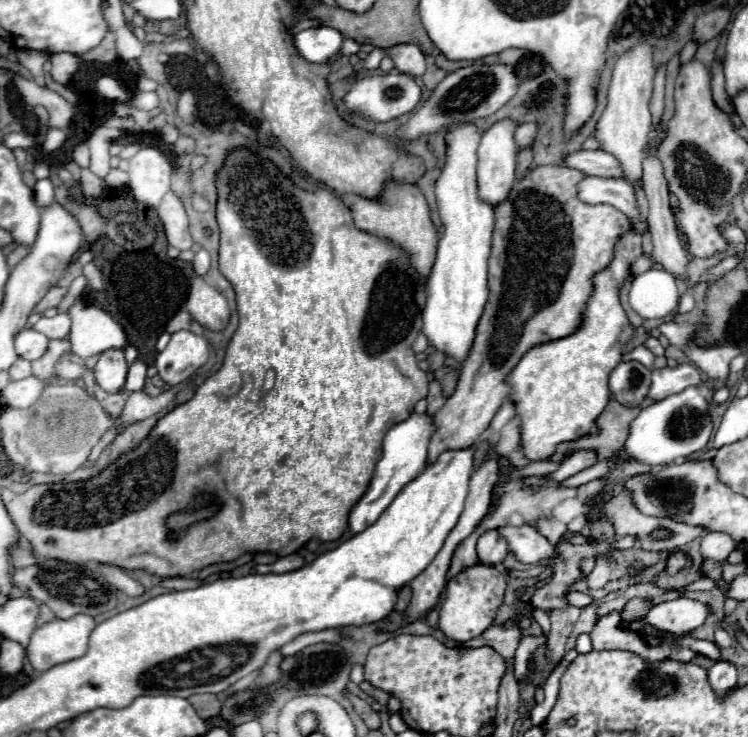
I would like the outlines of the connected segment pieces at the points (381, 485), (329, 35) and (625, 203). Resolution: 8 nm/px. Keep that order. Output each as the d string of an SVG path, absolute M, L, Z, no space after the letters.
M412 413L410 419L394 425L386 433L384 455L374 469L374 477L372 477L366 493L362 495L362 499L350 511L348 527L352 533L360 533L360 531L368 529L372 523L376 523L376 519L388 509L388 503L392 503L392 499L396 499L396 495L406 487L406 483L416 479L416 475L420 475L420 471L424 471L424 467L428 465L428 439L430 439L432 431L434 431L434 425L432 425L430 417Z
M316 27L306 29L294 35L294 45L298 53L310 63L324 63L336 51L340 51L344 43L344 35L332 27Z
M588 177L580 183L580 199L584 203L608 203L628 215L638 233L648 231L648 223L642 221L636 191L626 179L604 179L604 177Z

